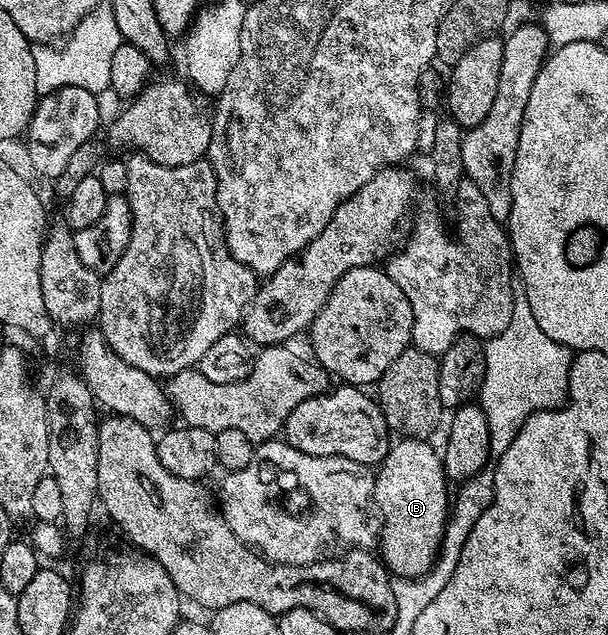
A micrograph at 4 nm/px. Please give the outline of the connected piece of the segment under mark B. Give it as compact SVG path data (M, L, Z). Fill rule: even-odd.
M399 438L388 447L385 458L377 465L374 473L375 494L373 508L383 515L383 529L377 532L377 552L383 561L384 568L392 577L413 580L427 575L435 565L439 554L439 545L443 543L443 531L449 515L449 479L443 467L443 457L423 438Z

